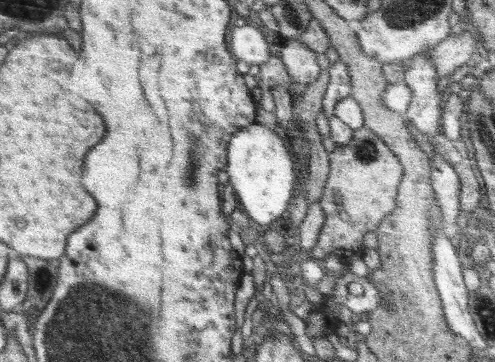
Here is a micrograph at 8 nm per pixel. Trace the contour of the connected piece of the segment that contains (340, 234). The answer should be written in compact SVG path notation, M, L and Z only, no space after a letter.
M362 127L353 130L352 139L347 144L339 144L329 153L329 177L319 205L325 214L326 223L320 229L316 246L310 255L312 258L326 259L332 255L346 257L362 252L362 240L369 232L375 232L382 219L390 215L399 203L399 185L403 180L403 167L391 148L372 130Z

